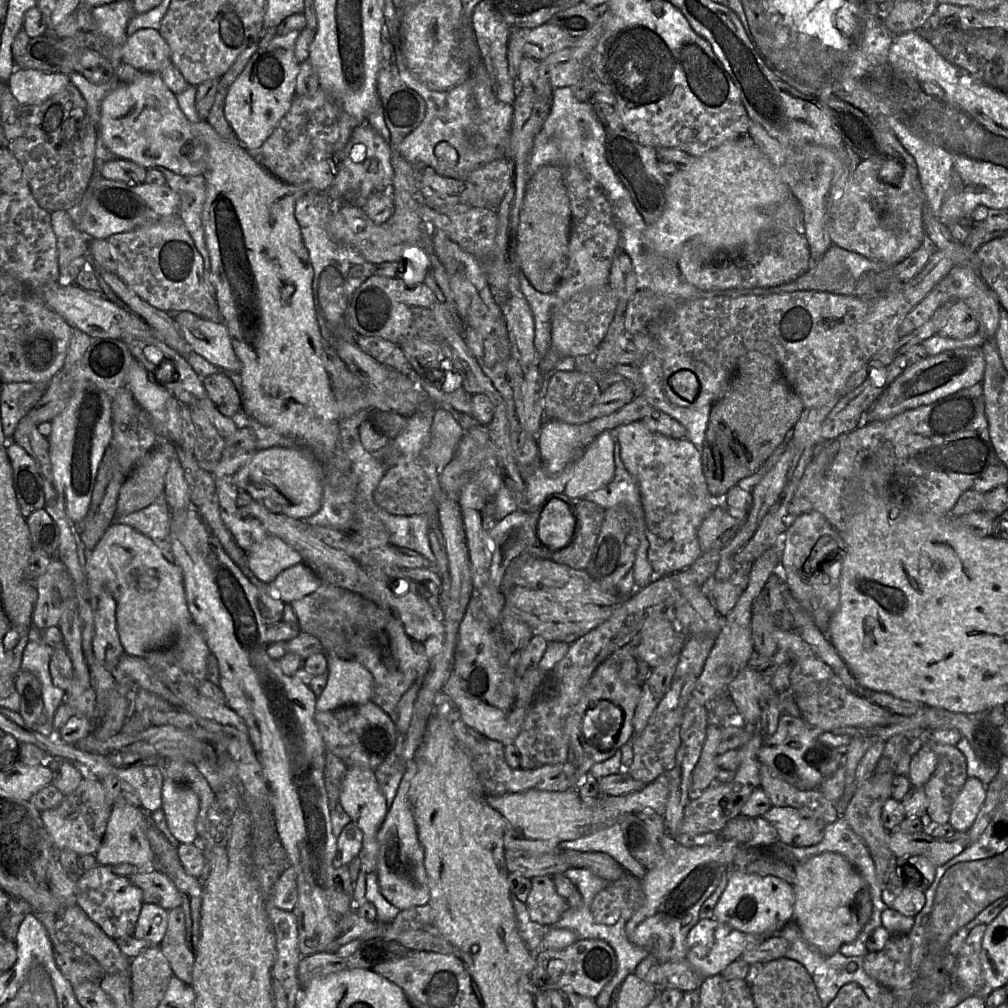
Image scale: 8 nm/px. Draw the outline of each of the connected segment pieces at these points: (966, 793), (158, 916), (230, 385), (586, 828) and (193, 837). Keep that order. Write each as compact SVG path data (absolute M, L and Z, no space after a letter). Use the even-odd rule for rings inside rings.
M968 777L952 807L949 824L957 832L968 832L986 798L986 786Z
M143 904L133 936L147 941L150 945L159 945L165 935L167 923L167 910L155 904Z
M217 373L202 378L208 398L224 415L236 420L242 416L241 392L236 388L230 377Z
M665 773L647 783L640 791L621 796L602 797L595 807L585 805L576 789L562 792L532 789L496 797L486 796L486 802L507 822L503 837L504 850L548 853L555 851L561 842L574 840L613 825L629 813L652 810L663 814L668 798L669 776Z
M164 779L162 809L167 825L179 844L198 842L196 822L199 808L199 798L189 786Z

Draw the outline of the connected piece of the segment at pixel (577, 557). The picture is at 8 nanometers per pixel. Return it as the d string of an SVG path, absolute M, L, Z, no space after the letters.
M583 499L573 506L573 510L576 525L572 541L560 550L544 554L546 558L543 559L570 566L575 570L585 570L599 535L606 509Z

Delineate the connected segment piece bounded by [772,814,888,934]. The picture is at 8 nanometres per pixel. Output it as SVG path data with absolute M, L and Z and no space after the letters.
M839 815L838 819L830 824L826 824L825 826L825 835L822 840L810 847L795 847L791 845L786 845L780 842L773 844L774 847L782 847L786 852L788 852L796 862L803 862L806 861L816 855L819 855L824 852L835 852L843 855L847 860L849 860L852 865L857 869L857 871L862 876L863 880L865 881L871 897L873 901L873 913L869 920L869 922L865 925L868 926L869 934L871 934L877 927L883 925L882 924L882 913L888 907L885 904L882 898L882 891L886 884L881 884L877 878L876 869L874 861L870 855L869 849L867 848L866 844L862 840L860 836L858 836L850 827L846 819L843 815Z

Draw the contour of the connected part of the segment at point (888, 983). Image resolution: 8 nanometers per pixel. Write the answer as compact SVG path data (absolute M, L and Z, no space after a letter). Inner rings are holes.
M908 934L894 935L882 950L868 952L864 956L864 969L885 988L903 988L912 981L910 958L911 942Z

